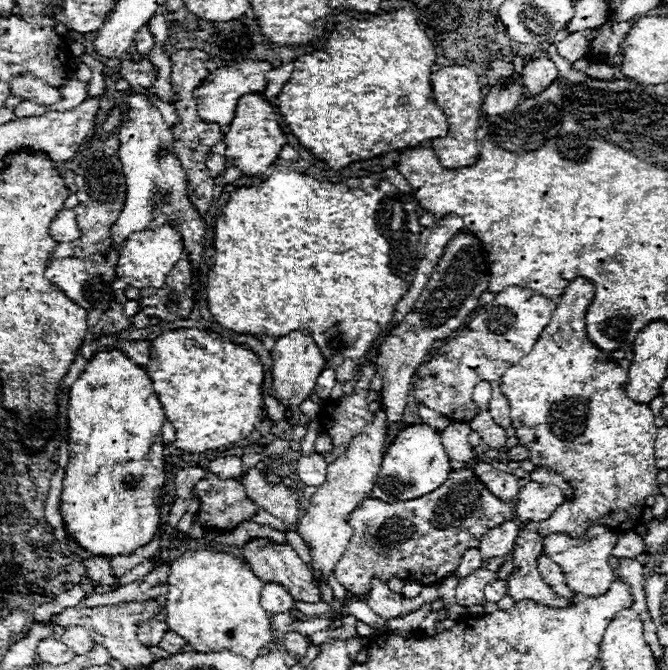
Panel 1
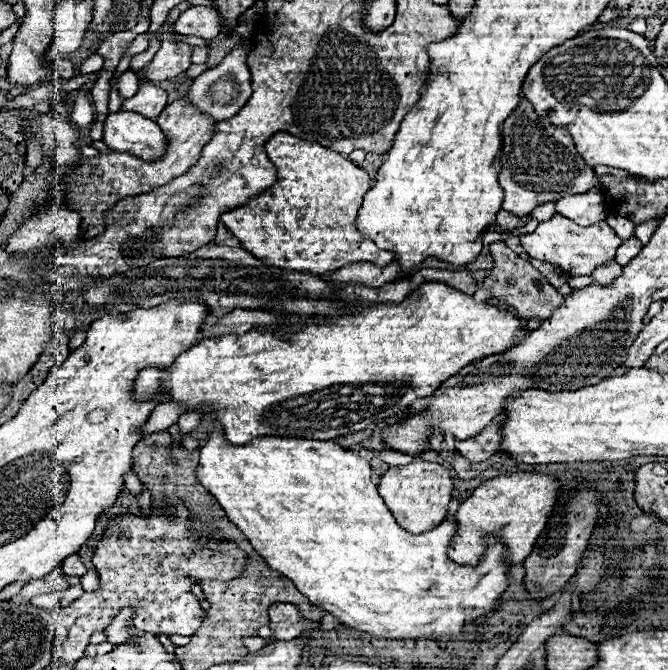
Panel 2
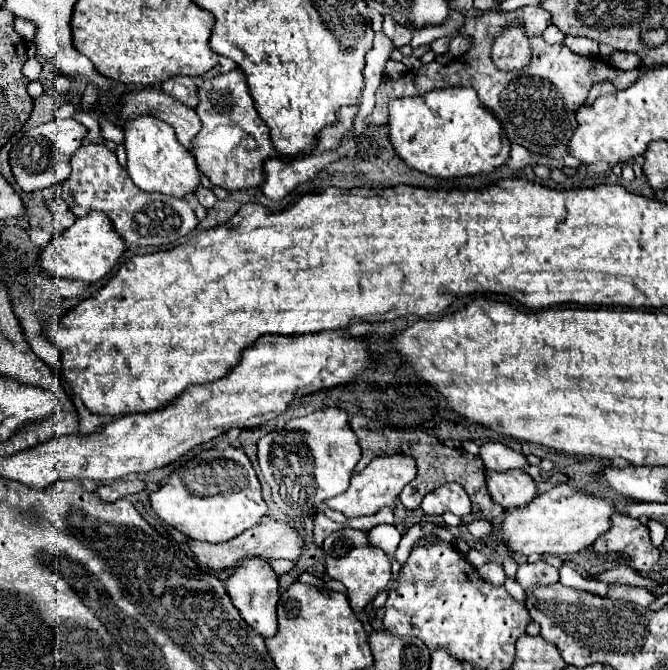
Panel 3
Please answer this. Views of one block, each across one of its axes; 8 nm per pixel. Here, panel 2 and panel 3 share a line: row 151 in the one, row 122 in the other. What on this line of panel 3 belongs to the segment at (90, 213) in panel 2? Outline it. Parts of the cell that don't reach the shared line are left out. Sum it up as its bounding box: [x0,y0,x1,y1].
[120,86,202,150]

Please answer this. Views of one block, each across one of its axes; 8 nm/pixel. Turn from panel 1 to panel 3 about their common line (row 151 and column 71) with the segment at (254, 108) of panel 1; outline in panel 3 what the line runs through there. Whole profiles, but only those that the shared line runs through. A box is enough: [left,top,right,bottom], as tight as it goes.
[40,214,124,282]

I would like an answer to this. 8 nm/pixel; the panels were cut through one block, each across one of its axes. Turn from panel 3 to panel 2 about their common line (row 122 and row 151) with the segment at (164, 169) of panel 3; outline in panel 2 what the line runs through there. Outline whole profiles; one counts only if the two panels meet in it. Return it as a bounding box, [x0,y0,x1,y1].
[104,112,166,162]

